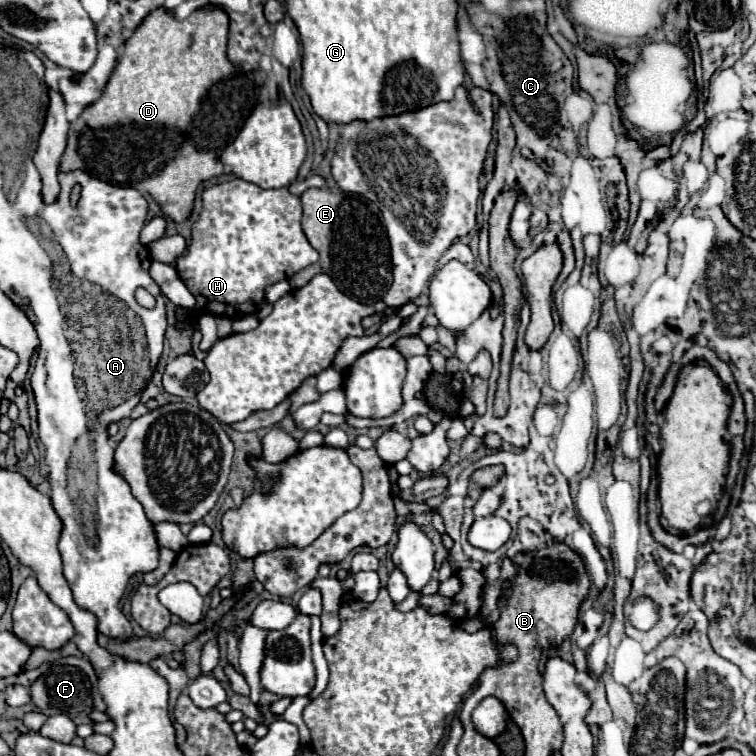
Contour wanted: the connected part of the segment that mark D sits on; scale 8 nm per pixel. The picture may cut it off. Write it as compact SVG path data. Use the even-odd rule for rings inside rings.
M216 5L198 7L182 21L174 19L164 7L152 11L126 41L104 95L70 125L60 169L82 169L100 181L150 193L166 217L186 221L192 213L198 185L224 173L220 147L224 149L234 139L258 105L258 87L250 81L250 73L226 57L226 39L228 13Z

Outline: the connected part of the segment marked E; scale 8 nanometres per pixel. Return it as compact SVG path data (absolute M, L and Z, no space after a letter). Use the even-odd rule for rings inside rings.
M306 189L302 193L302 229L308 237L310 245L320 253L320 259L306 269L298 271L290 277L290 287L300 289L304 287L314 275L326 273L332 277L336 287L348 295L350 299L362 305L374 305L382 301L386 289L390 287L392 273L390 273L390 245L386 227L382 223L380 209L356 195L356 193L342 193L342 191L322 191L322 189Z

